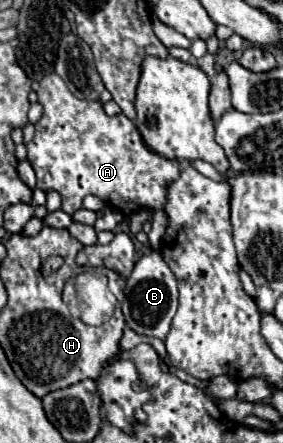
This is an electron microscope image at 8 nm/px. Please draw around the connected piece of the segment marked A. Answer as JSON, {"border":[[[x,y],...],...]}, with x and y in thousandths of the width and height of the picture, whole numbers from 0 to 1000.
{"border":[[[173,165],[138,183],[138,233],[152,237],[152,260],[124,278],[124,309],[95,323],[95,359],[110,377],[124,381],[131,395],[131,422],[152,431],[194,427],[223,463],[216,472],[244,485],[258,485],[272,472],[286,472],[286,458],[307,440],[336,440],[364,454],[399,449],[399,467],[428,472],[435,481],[463,485],[491,472],[576,472],[583,463],[583,418],[611,404],[633,400],[640,372],[625,363],[590,363],[562,354],[555,345],[527,341],[505,318],[491,296],[477,291],[470,273],[449,269],[442,260],[406,260],[385,264],[371,260],[357,228],[293,228],[272,223],[223,178],[201,165]]]}

